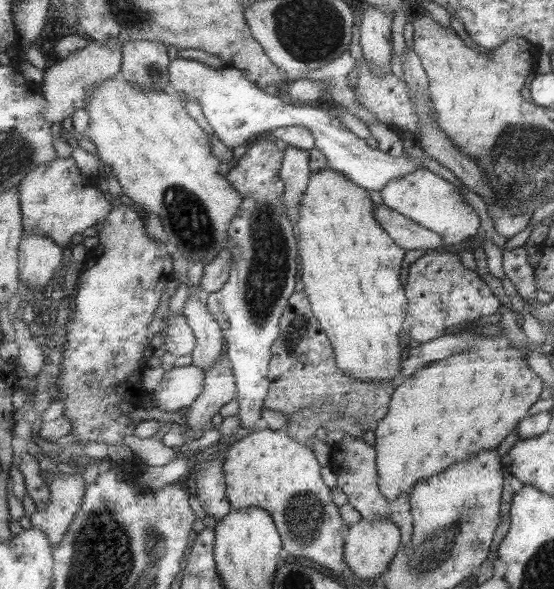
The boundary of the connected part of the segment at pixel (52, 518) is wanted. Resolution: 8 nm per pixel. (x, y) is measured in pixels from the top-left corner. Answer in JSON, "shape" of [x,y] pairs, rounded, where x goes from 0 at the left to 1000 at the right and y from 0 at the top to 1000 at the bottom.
{"shape":[[[143,801],[134,805],[97,806],[87,803],[85,815],[88,829],[88,854],[81,857],[76,868],[63,868],[52,874],[56,893],[74,898],[87,912],[88,924],[96,929],[103,922],[110,922],[110,915],[117,913],[117,907],[123,907],[123,896],[135,879],[139,866],[144,866],[146,854],[152,849],[152,835],[155,823],[150,820],[150,812],[143,806]]]}

